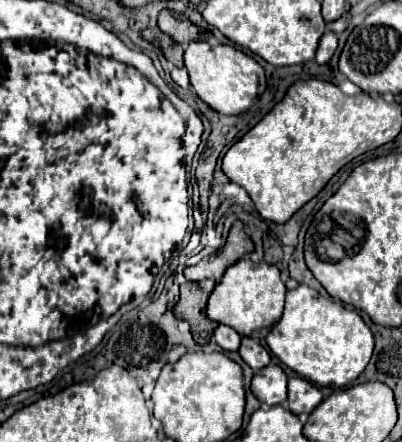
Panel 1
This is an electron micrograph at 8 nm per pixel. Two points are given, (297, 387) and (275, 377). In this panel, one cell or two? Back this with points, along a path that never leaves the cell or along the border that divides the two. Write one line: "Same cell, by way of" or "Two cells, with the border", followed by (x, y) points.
Two cells, with the border (286, 404), (288, 400), (287, 382), (289, 381), (290, 375)

